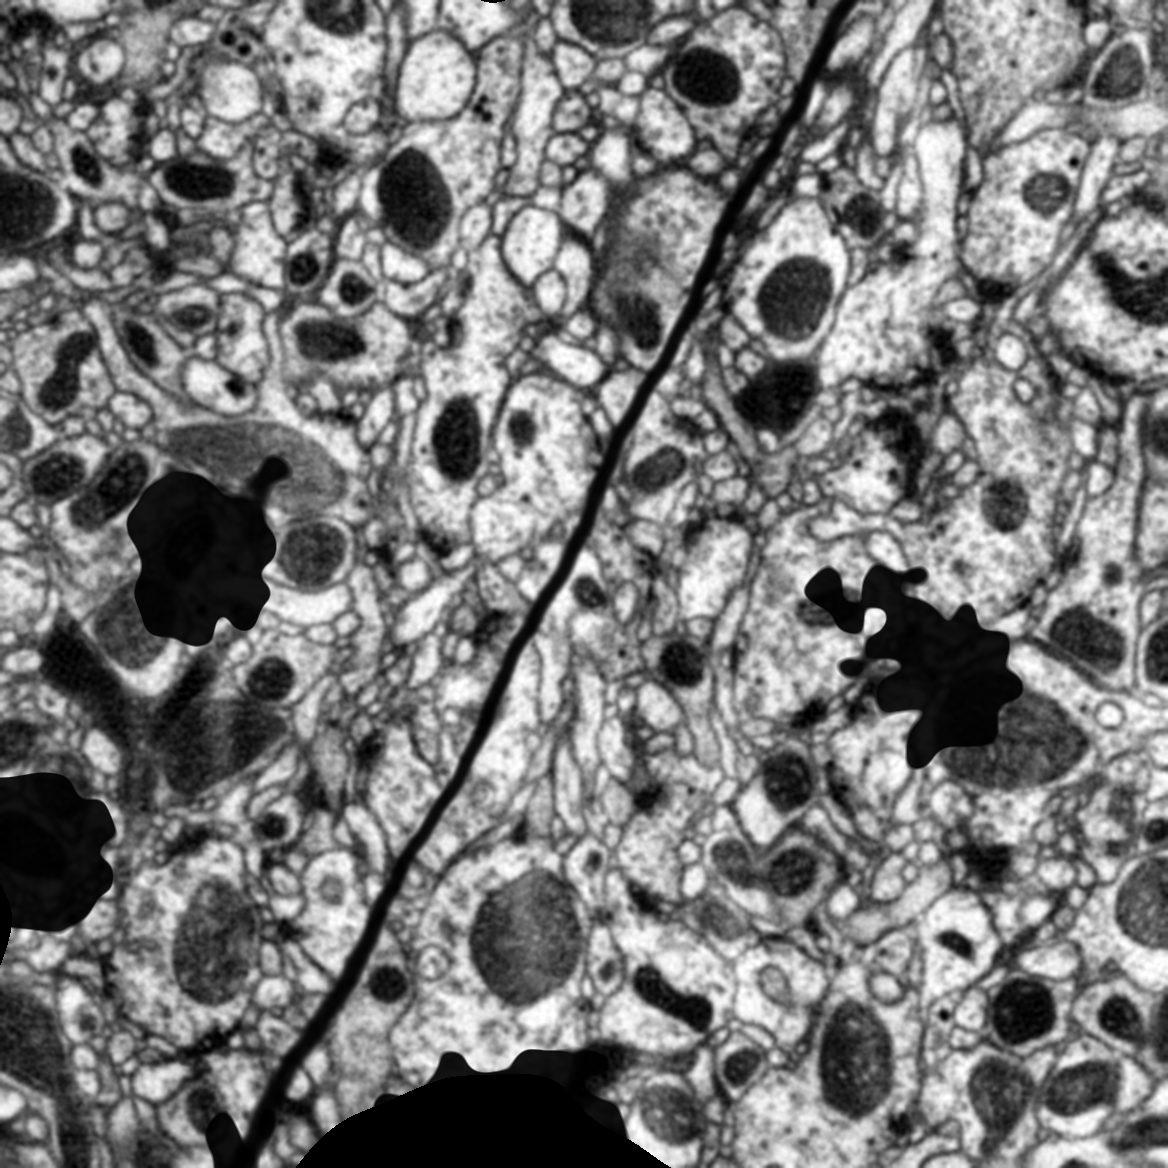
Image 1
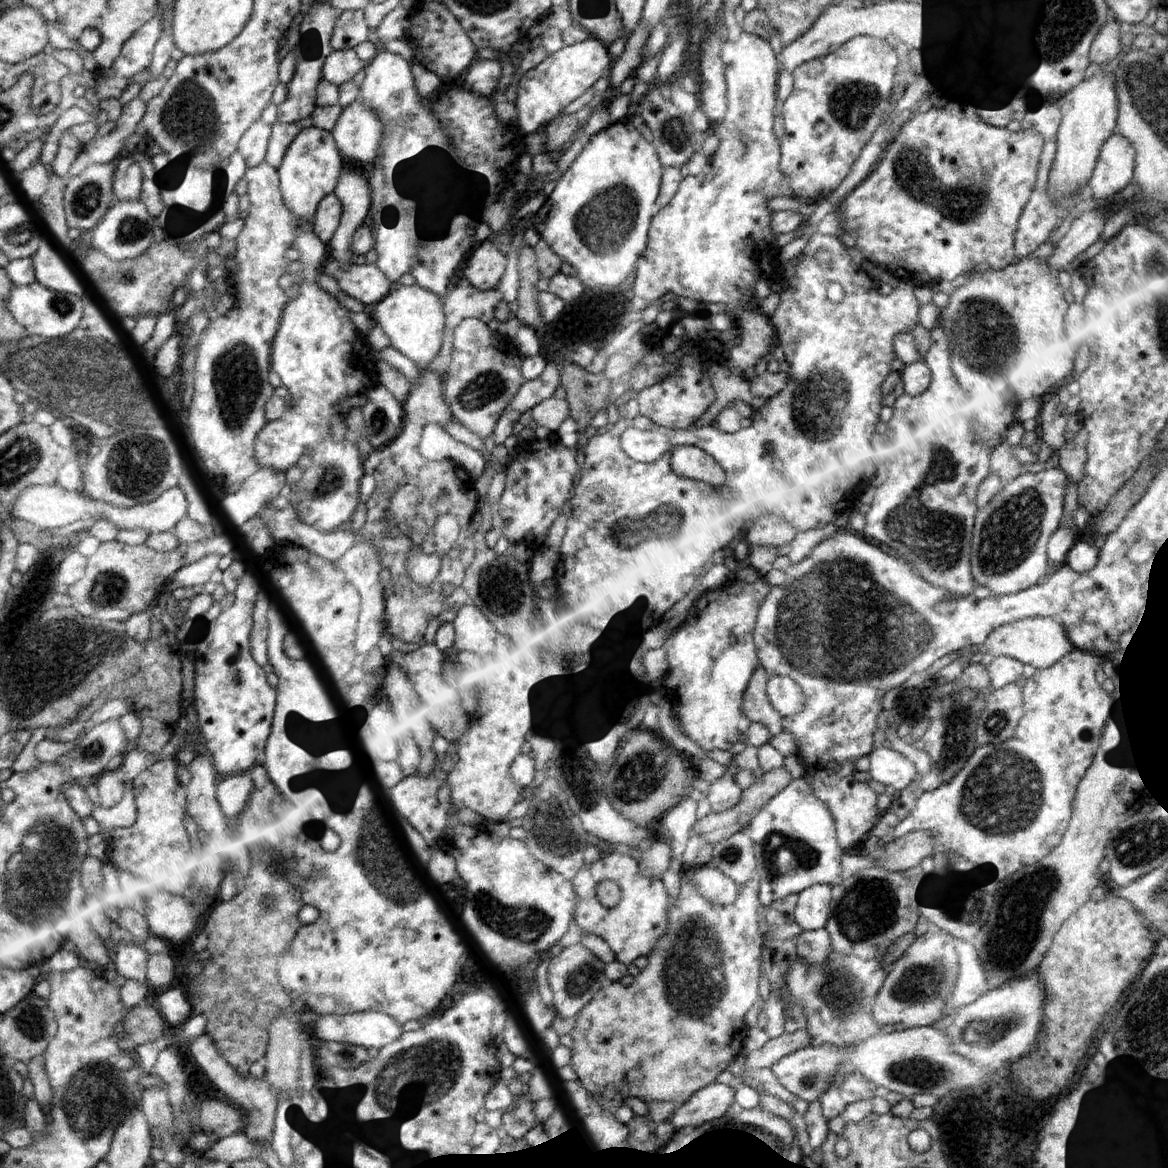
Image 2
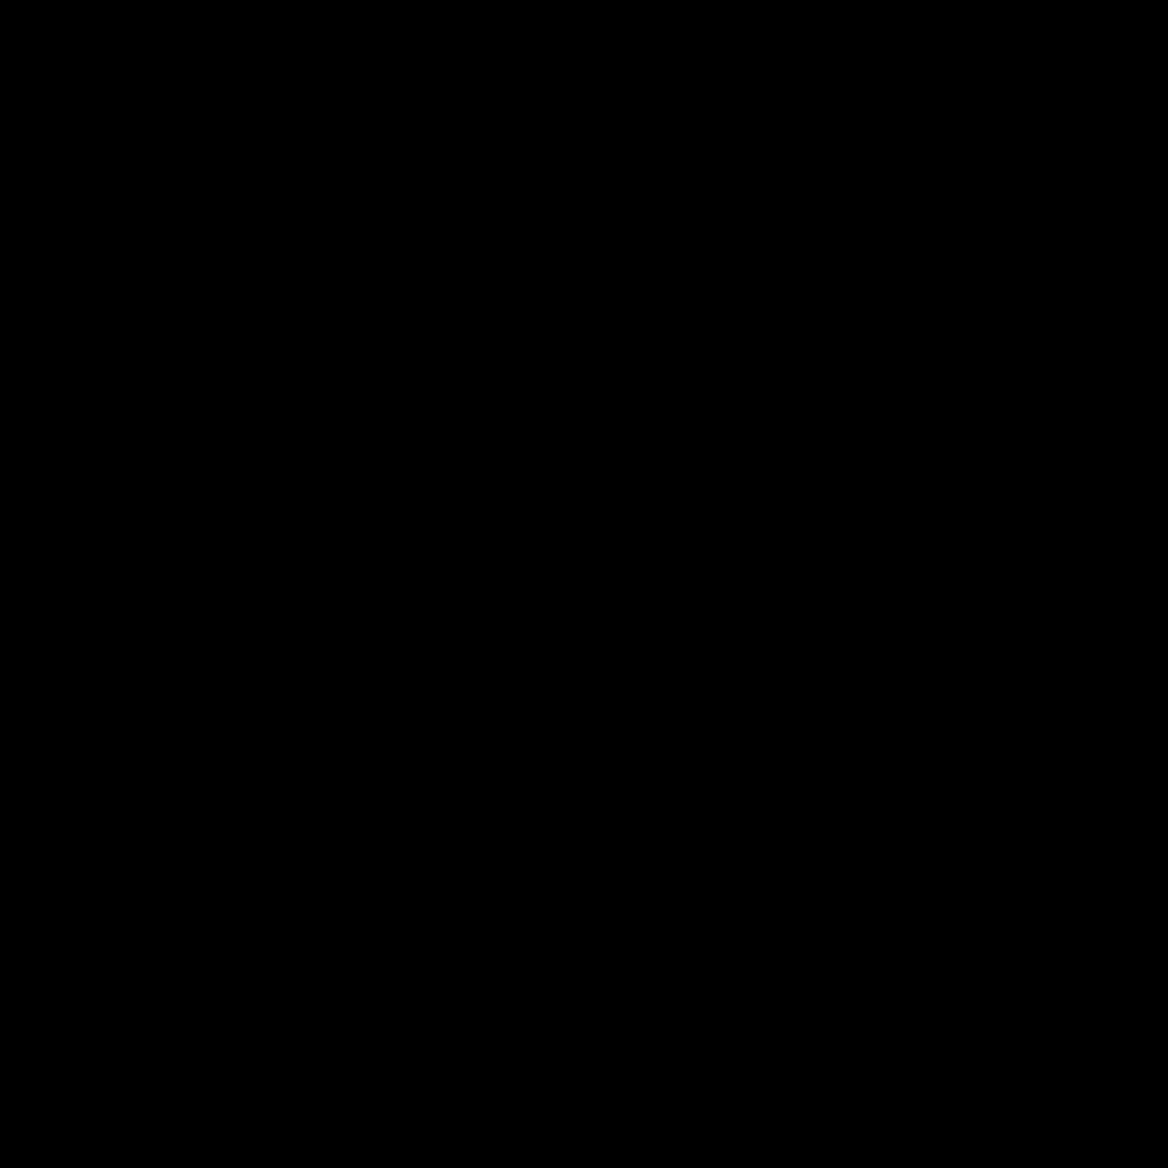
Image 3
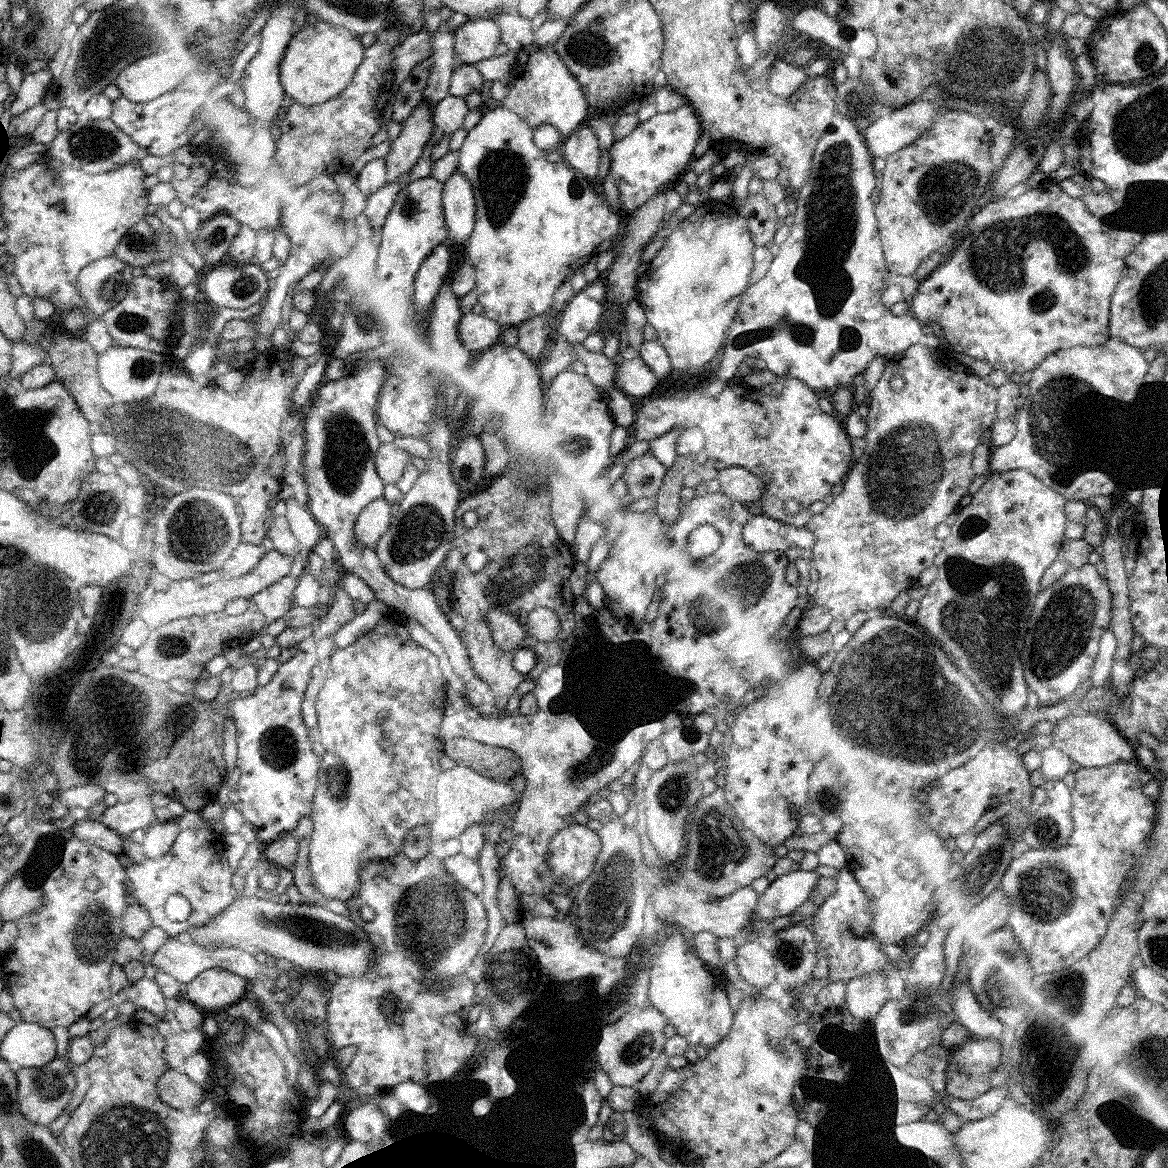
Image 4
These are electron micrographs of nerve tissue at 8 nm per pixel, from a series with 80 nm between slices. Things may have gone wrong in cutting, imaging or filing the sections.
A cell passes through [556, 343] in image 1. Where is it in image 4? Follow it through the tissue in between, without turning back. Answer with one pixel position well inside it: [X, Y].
[478, 333]

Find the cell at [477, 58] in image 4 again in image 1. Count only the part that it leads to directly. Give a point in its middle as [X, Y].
[575, 65]

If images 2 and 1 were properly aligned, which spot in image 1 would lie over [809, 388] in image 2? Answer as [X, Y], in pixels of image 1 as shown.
[992, 478]

